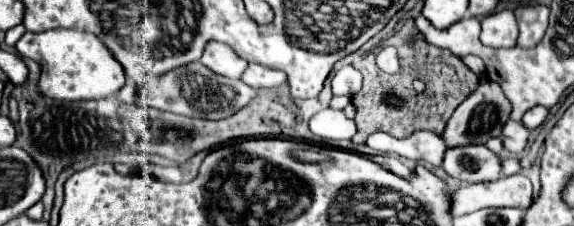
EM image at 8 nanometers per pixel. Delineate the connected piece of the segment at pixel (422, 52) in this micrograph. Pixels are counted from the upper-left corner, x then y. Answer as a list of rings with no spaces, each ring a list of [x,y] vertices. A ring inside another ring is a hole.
[[[408,22],[408,38],[400,38],[396,44],[400,54],[400,72],[398,74],[384,74],[374,64],[374,52],[370,52],[366,58],[356,62],[354,66],[364,76],[364,86],[358,94],[352,96],[352,104],[356,106],[356,126],[358,132],[354,134],[352,142],[366,144],[366,138],[374,132],[386,132],[396,138],[408,138],[416,130],[430,130],[434,134],[442,134],[444,122],[450,118],[452,110],[472,94],[478,86],[478,76],[450,50],[440,50],[436,46],[426,44],[418,34],[414,34],[414,22]],[[428,52],[440,52],[440,62],[436,62],[436,56],[428,56]],[[422,76],[432,76],[430,86],[426,86],[424,92],[416,92],[412,88],[412,82]]]

